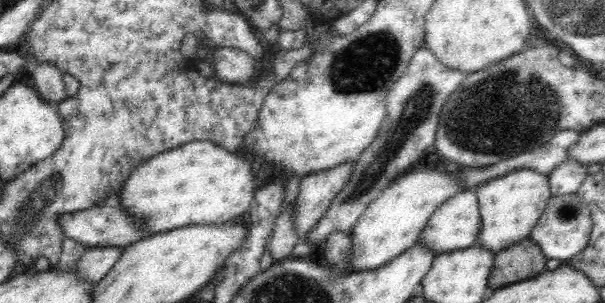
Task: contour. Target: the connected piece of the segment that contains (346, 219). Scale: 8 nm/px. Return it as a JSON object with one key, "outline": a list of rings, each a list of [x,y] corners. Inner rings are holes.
{"outline":[[[420,48],[412,56],[404,75],[386,93],[386,116],[376,140],[358,156],[350,179],[329,201],[323,216],[308,233],[308,244],[317,253],[317,246],[326,242],[333,232],[346,232],[356,225],[367,205],[376,199],[385,187],[408,169],[426,149],[432,149],[436,140],[440,115],[446,101],[464,81],[465,73],[450,69],[430,51]]]}

